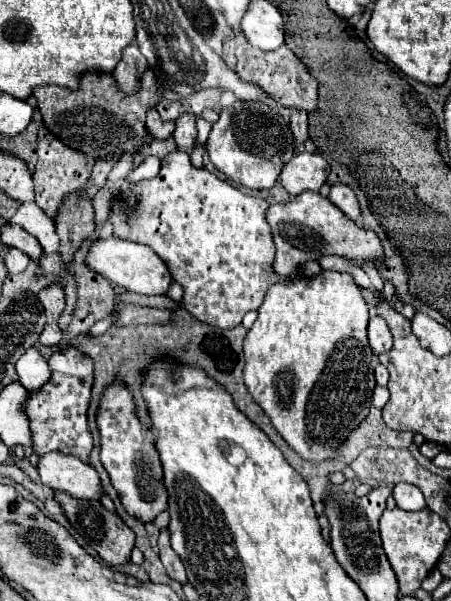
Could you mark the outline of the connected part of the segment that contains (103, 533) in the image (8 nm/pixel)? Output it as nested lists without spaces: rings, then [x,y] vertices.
[[[55,492],[55,500],[61,502],[61,506],[63,506],[67,518],[69,518],[69,522],[73,524],[73,528],[77,530],[77,534],[99,554],[99,558],[101,558],[103,562],[107,562],[109,566],[121,566],[121,564],[129,562],[131,550],[133,550],[133,546],[135,546],[135,534],[133,534],[133,530],[129,530],[129,528],[123,524],[123,520],[121,520],[117,514],[107,512],[107,510],[101,506],[101,502],[91,504],[91,502],[75,500],[75,498],[67,496],[65,492]]]

